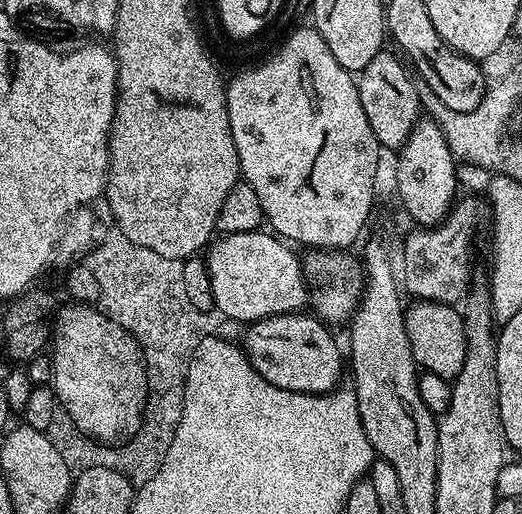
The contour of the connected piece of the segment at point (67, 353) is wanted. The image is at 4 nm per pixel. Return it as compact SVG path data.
M69 309L65 317L52 322L51 356L53 394L63 413L77 417L81 429L89 429L93 437L105 437L105 441L125 441L137 429L137 413L141 413L141 397L145 397L145 373L141 373L137 345L117 325L109 325L97 313Z

